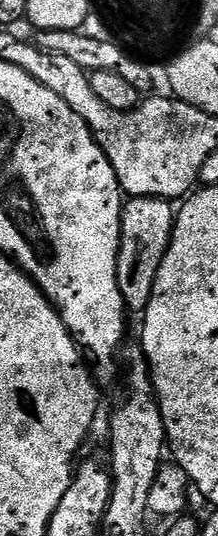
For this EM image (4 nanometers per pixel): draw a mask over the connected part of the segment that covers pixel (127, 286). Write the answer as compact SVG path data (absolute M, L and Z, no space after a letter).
M129 198L123 204L120 212L120 252L118 253L118 289L124 298L124 306L129 312L136 311L136 313L143 313L150 305L150 297L154 293L154 283L158 277L158 271L162 265L162 259L166 257L168 246L172 244L172 230L174 228L174 220L176 218L177 208L173 206L167 199L133 199Z

